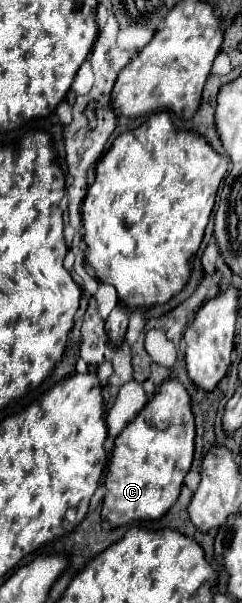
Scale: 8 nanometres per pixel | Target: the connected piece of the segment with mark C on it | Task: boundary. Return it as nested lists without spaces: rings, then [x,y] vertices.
[[[169,379],[115,439],[113,457],[105,477],[107,493],[101,509],[103,529],[115,529],[141,519],[163,517],[177,501],[183,479],[191,469],[195,451],[193,439],[195,421],[189,395],[181,381]]]

